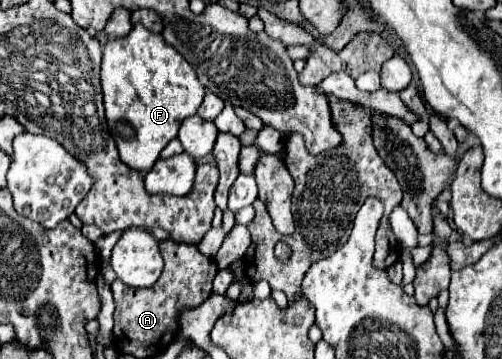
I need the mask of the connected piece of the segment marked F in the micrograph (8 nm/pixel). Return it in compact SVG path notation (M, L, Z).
M143 24L133 26L127 36L111 38L107 42L101 64L101 90L107 126L117 144L119 156L129 168L139 172L149 172L153 168L161 150L177 136L181 122L197 112L205 96L205 88L197 80L191 64L173 46L169 46L161 34L147 30Z

